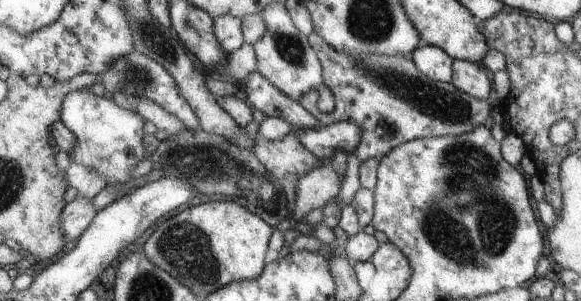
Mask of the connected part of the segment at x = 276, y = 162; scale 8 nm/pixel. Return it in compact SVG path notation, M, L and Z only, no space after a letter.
M294 132L278 141L268 141L258 134L254 143L256 145L251 151L264 165L262 172L274 173L282 190L288 195L295 191L299 177L322 167L324 163L300 143Z

